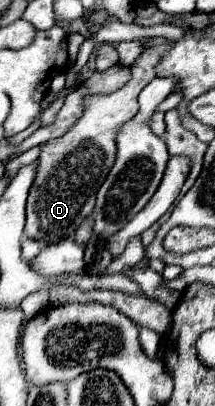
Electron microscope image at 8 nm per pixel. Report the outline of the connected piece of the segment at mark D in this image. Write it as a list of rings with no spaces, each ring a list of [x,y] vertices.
[[[168,46],[146,48],[130,66],[132,76],[120,90],[86,96],[84,112],[76,124],[64,136],[40,144],[38,176],[34,178],[26,204],[24,234],[28,238],[68,238],[82,224],[86,218],[86,202],[98,192],[114,164],[116,130],[138,112],[138,94],[156,78],[156,62],[166,50]]]

